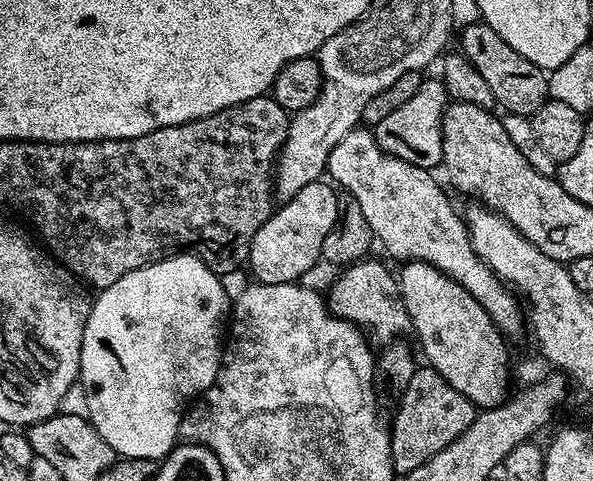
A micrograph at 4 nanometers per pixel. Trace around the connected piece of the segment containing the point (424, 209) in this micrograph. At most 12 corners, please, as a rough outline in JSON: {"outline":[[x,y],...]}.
{"outline":[[356,129],[326,174],[361,205],[378,246],[431,263],[504,336],[516,292],[473,249],[432,172]]}

